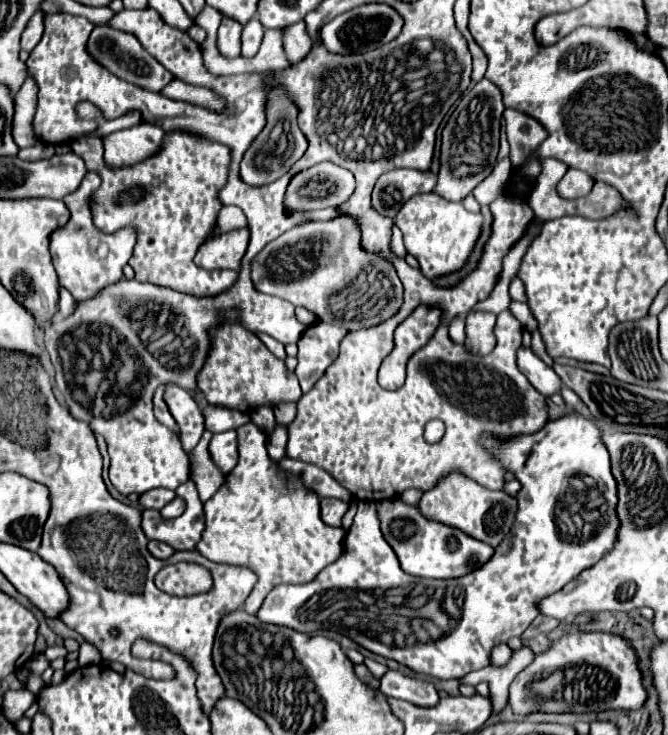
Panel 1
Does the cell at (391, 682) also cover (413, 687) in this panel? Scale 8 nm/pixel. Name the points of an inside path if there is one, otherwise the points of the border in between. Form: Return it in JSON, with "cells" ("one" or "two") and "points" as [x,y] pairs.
{"cells":"one","points":[[402,683]]}

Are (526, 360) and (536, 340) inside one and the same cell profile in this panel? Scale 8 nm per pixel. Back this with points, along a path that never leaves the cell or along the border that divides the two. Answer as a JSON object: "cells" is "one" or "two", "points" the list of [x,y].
{"cells":"two","points":[[531,347],[533,352],[547,366],[552,367]]}

